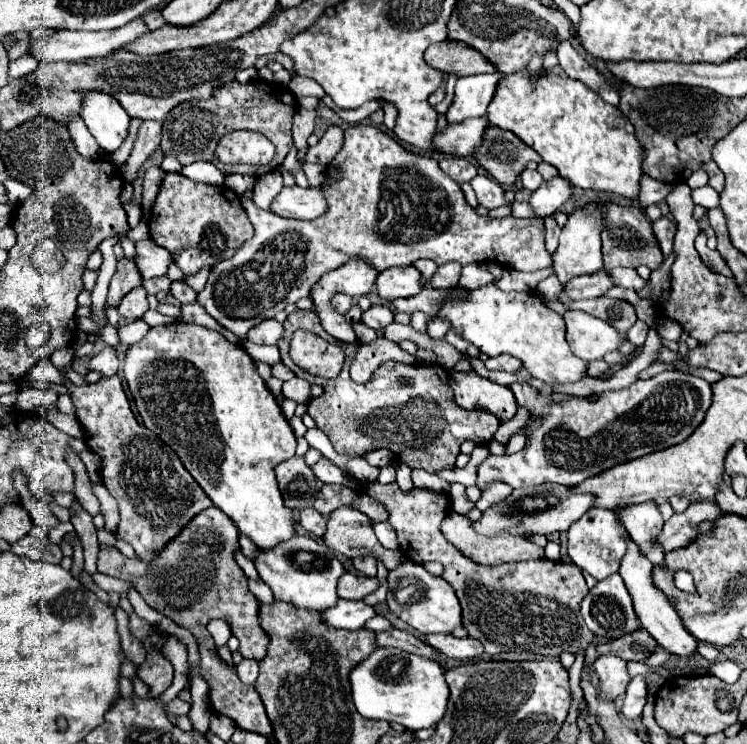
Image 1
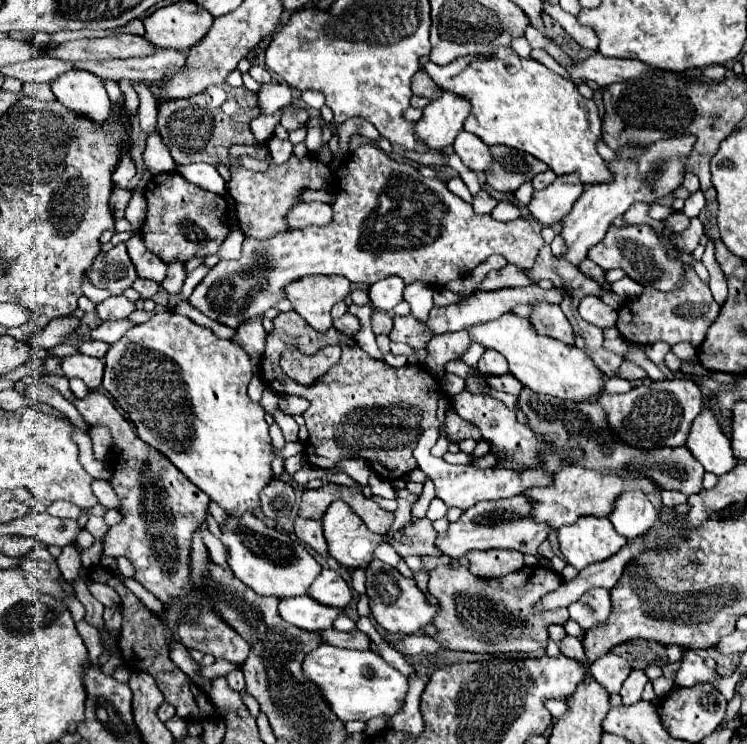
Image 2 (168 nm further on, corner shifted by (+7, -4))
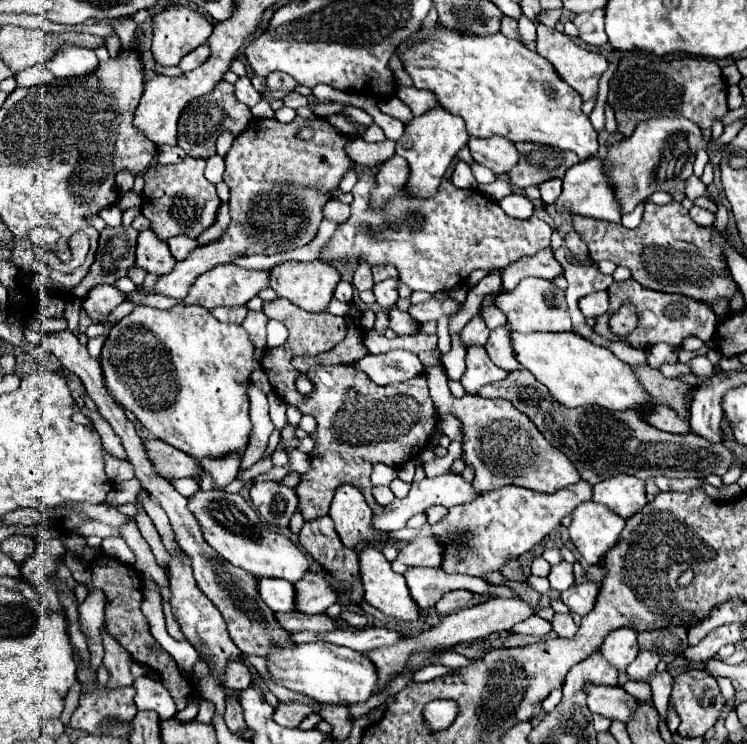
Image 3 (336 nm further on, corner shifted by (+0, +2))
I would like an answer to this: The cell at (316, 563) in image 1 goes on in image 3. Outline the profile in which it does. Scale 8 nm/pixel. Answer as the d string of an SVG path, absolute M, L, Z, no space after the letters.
M199 491L189 499L189 509L197 517L207 543L235 567L241 567L257 577L279 577L291 583L299 581L299 577L309 571L305 551L295 547L283 533L269 527L259 517L259 511L247 503L241 493Z

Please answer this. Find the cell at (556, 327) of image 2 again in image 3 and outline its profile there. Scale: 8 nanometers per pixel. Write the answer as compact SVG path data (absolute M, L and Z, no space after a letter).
M527 277L521 281L513 291L505 291L497 297L495 305L507 315L509 327L519 333L533 333L533 331L569 331L571 319L565 303L565 291L553 287L545 279Z

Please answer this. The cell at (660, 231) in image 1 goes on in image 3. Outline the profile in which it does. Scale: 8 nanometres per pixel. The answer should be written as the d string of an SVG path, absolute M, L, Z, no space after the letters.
M691 207L689 209L689 215L691 215L691 219L697 223L697 225L703 225L703 227L709 227L709 225L713 225L713 213L709 213L709 211L705 211L705 209L701 209L701 207Z

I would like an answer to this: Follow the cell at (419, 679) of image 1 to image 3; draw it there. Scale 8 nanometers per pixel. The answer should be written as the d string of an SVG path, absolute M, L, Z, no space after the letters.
M325 641L303 643L303 645L295 645L293 649L275 647L267 655L267 661L269 661L269 673L275 683L291 691L305 693L315 701L329 703L329 705L365 703L375 693L375 687L379 681L375 663L367 659L363 653L347 647L331 645Z

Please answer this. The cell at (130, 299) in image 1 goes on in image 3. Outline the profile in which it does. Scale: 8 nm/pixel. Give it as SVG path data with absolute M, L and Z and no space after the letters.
M97 285L91 289L91 293L83 301L83 309L87 315L97 323L97 321L107 321L111 311L125 301L125 295L113 287L113 285Z

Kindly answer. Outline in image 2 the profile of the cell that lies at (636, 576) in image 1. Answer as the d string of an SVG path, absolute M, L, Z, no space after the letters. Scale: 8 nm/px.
M684 649L682 665L684 665L684 669L678 671L676 679L674 679L674 683L678 687L692 687L696 683L712 683L718 675L714 669L704 665L704 659L700 655L696 655L690 649Z

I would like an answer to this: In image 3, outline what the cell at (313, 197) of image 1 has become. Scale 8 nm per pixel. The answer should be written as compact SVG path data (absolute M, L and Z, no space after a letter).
M329 199L323 207L323 217L333 223L343 223L349 217L349 205L339 203L337 199Z

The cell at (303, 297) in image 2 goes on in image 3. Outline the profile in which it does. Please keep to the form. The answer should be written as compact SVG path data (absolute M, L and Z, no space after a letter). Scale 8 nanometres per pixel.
M287 261L281 265L275 265L271 269L271 289L275 293L279 293L279 297L289 299L291 303L295 303L297 307L311 311L311 313L323 313L327 311L327 305L333 299L333 291L335 285L341 281L341 273L327 265L327 263L299 263L299 261Z

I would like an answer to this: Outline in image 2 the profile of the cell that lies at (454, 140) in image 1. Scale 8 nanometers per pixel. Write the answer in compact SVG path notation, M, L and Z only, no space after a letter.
M460 131L454 141L456 155L472 169L472 171L488 171L492 165L492 153L486 143L480 143L476 135L468 135Z

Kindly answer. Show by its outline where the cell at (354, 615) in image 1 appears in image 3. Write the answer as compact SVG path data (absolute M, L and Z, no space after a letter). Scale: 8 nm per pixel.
M259 579L263 601L277 613L295 613L295 587L283 579Z

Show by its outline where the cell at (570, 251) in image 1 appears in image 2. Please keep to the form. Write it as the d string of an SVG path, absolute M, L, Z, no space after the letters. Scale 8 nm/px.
M676 135L672 139L660 139L650 147L622 147L616 151L616 159L606 161L612 181L590 185L574 203L572 213L562 221L562 237L568 245L568 253L562 257L574 265L580 265L580 261L588 257L588 249L604 239L610 223L624 215L630 205L636 201L654 203L656 199L666 197L676 187L680 187L686 173L682 159L690 155L694 143L696 137L692 135Z

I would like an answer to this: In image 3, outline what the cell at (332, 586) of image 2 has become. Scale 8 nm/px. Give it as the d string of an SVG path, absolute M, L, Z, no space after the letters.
M307 573L303 579L295 583L297 593L297 611L299 613L325 613L327 607L337 603L339 591L327 583L321 573Z

